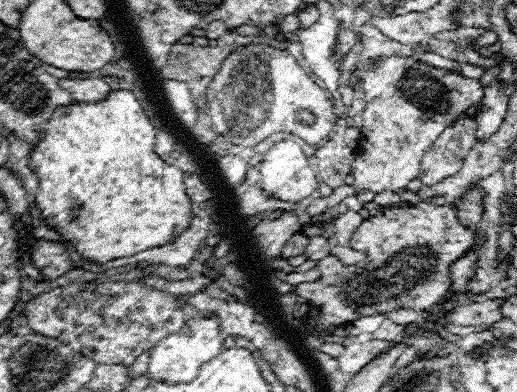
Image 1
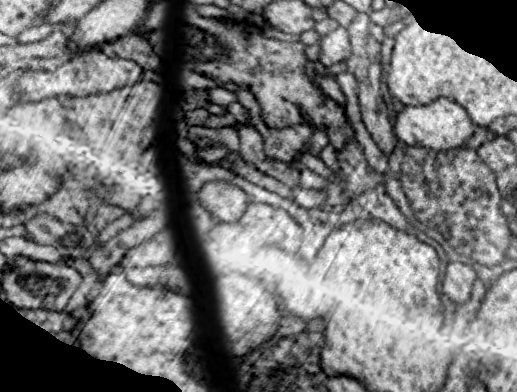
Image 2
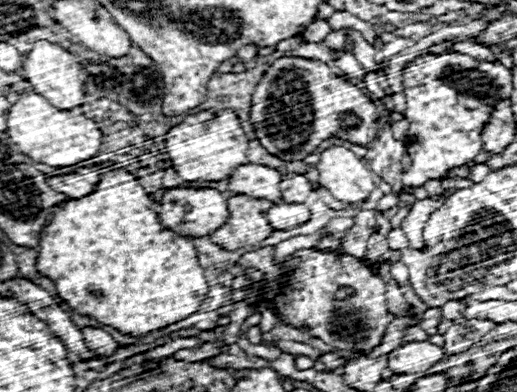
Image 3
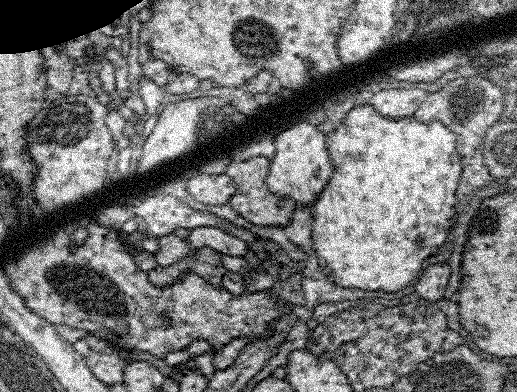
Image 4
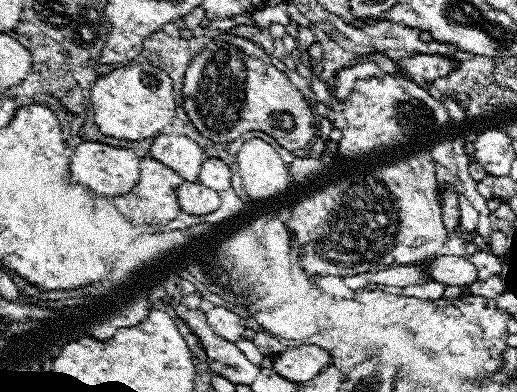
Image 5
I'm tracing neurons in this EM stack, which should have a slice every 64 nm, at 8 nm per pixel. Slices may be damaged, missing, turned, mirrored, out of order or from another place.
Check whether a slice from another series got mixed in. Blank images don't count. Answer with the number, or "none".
none

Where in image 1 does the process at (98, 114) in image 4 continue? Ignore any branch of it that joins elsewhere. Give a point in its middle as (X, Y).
(407, 110)

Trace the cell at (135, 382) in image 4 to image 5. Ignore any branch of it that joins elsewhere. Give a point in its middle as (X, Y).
(288, 320)

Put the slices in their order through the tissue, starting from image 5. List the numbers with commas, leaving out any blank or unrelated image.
5, 3, 1, 2, 4

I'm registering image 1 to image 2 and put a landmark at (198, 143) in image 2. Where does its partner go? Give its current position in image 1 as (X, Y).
(275, 225)

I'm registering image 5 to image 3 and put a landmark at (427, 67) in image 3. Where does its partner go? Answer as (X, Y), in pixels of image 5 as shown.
(367, 84)

